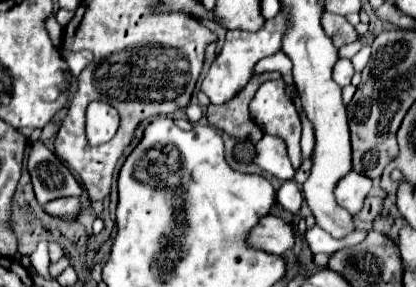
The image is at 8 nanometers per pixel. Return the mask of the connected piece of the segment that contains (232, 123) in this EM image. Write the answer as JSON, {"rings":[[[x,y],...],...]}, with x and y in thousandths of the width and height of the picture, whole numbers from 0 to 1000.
{"rings":[[[671,254],[608,261],[608,275],[555,352],[546,352],[546,366],[526,366],[526,373],[522,366],[502,366],[498,373],[502,429],[512,443],[550,463],[565,484],[618,498],[632,477],[632,456],[623,456],[613,422],[603,422],[599,359],[613,338],[613,324],[627,303],[627,289],[637,289],[647,275],[666,275],[666,268],[675,268],[675,261]]]}

